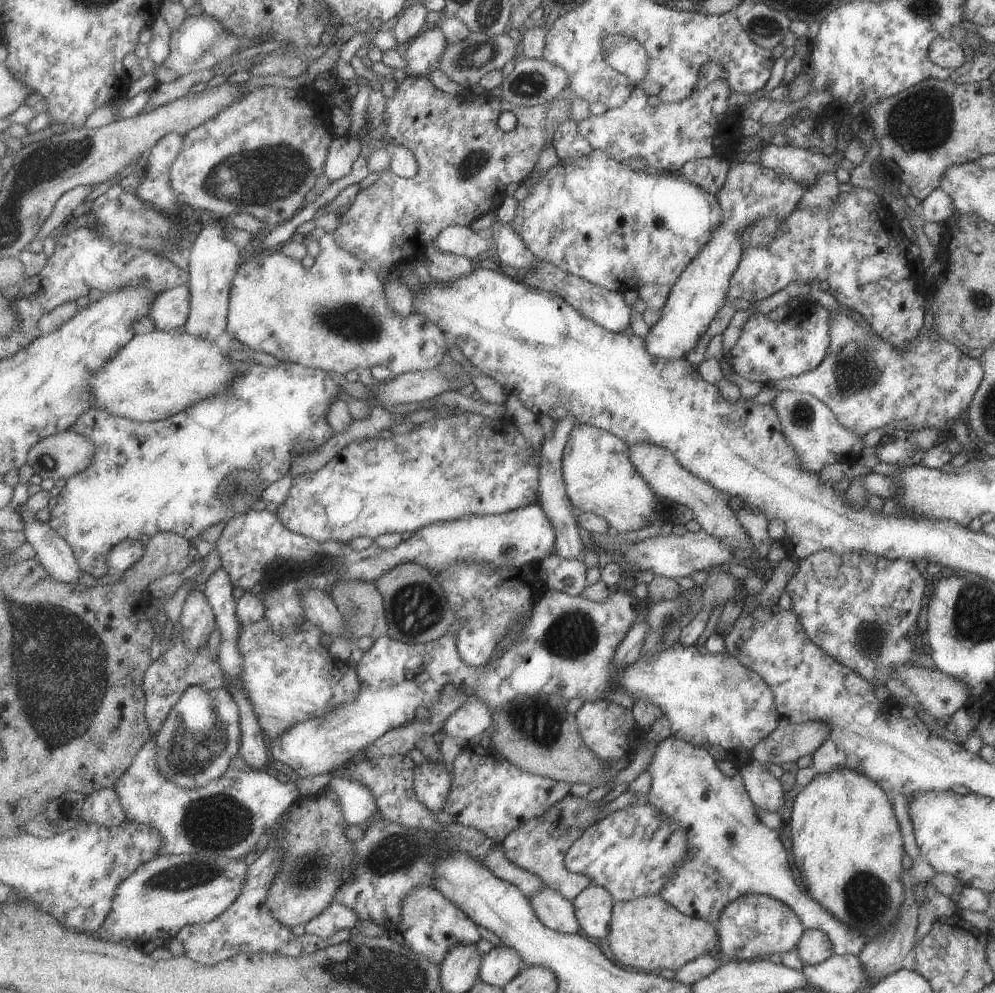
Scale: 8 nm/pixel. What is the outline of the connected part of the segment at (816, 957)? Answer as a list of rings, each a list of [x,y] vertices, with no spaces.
[[[805,929],[796,947],[805,965],[821,963],[834,954],[831,940],[818,929]]]

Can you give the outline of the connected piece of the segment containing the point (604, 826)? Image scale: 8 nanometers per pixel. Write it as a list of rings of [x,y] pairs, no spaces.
[[[644,800],[590,825],[570,849],[567,865],[572,872],[589,876],[592,884],[609,889],[615,902],[659,895],[687,857],[686,831]]]

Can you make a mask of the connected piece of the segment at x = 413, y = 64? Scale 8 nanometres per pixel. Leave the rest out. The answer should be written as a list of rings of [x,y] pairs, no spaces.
[[[439,25],[423,33],[414,40],[407,53],[404,54],[408,71],[414,76],[426,79],[430,72],[439,70],[442,66],[442,58],[448,50],[448,44],[450,42]]]

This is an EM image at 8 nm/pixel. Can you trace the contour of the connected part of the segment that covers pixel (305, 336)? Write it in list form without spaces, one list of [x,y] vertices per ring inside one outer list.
[[[326,233],[320,240],[321,253],[317,256],[316,266],[314,268],[306,268],[302,261],[296,258],[290,258],[282,252],[262,252],[254,253],[248,257],[248,262],[241,264],[238,270],[238,277],[234,282],[233,295],[231,298],[231,312],[229,316],[229,335],[232,338],[236,338],[245,346],[252,348],[254,351],[260,351],[268,353],[278,358],[280,362],[298,363],[306,367],[314,367],[322,369],[324,371],[334,371],[339,374],[348,374],[353,370],[358,369],[372,369],[374,366],[380,364],[391,370],[394,376],[400,376],[400,374],[408,374],[408,372],[426,371],[430,369],[436,369],[446,360],[446,356],[449,355],[448,350],[448,338],[446,338],[446,332],[442,330],[440,324],[432,322],[428,316],[424,314],[412,314],[412,316],[400,316],[398,312],[392,310],[392,304],[390,304],[390,298],[388,298],[386,284],[380,280],[376,270],[368,264],[368,262],[361,260],[358,256],[355,256],[352,252],[346,251],[338,244],[334,233]]]

